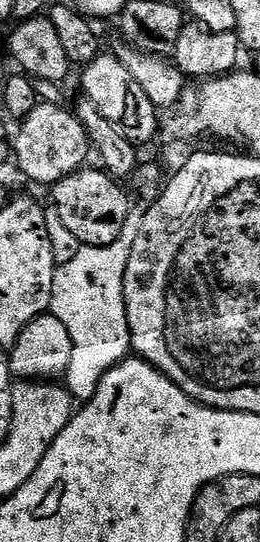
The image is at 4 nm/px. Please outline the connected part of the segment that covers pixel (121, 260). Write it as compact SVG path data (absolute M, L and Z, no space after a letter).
M133 207L126 226L122 226L122 234L118 234L114 243L101 248L77 247L72 260L65 264L63 261L56 269L50 312L66 326L73 343L73 357L66 373L66 387L73 401L87 402L94 398L104 375L129 359L132 352L124 301L124 275L134 238L138 238L138 230L142 230L144 213L143 207Z

